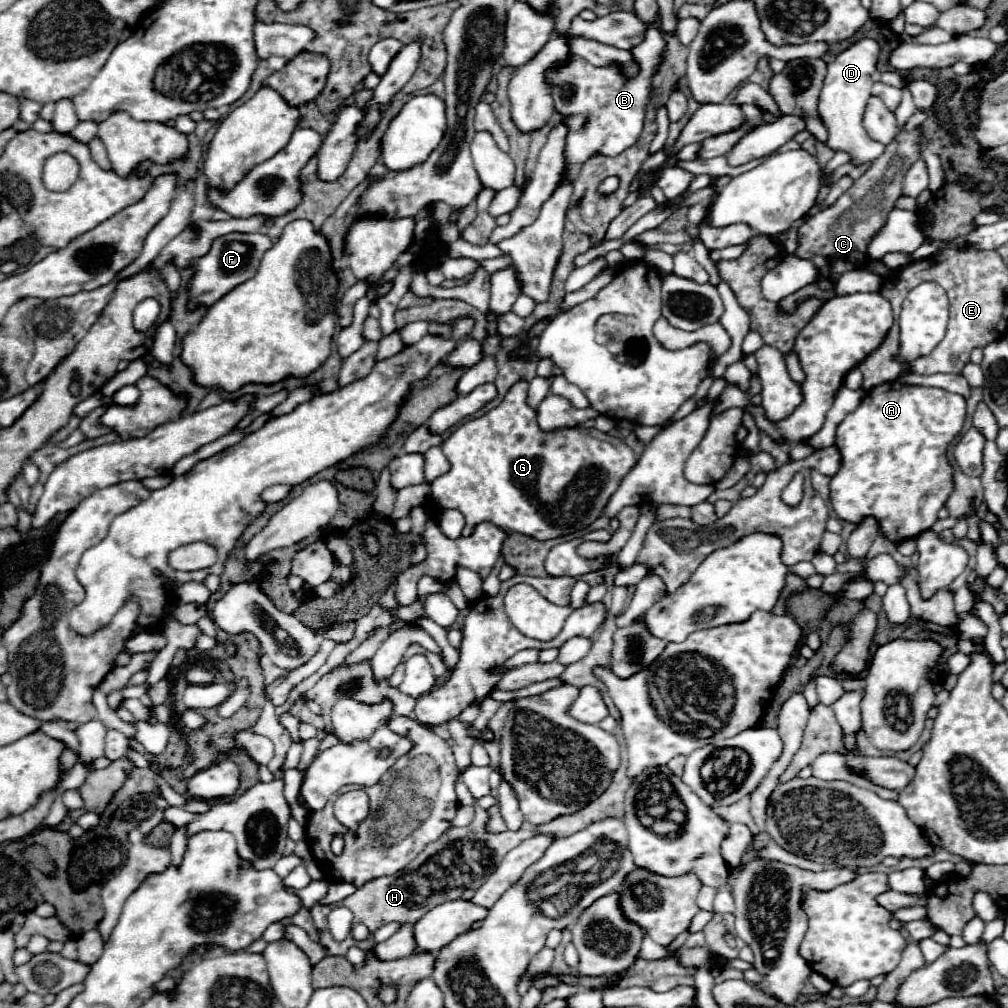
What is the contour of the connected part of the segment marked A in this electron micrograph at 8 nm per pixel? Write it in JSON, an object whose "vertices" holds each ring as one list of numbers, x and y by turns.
{"vertices":[[890,381,870,389,858,409,850,413,836,431,836,447,842,455,842,467,830,481,830,499,836,515,852,523,858,523,862,515,874,515,880,519,882,533,894,543,916,537,930,529,938,519,940,507,946,503,952,491,952,469,946,461,944,449,962,431,964,419,964,397,938,387,916,387]]}

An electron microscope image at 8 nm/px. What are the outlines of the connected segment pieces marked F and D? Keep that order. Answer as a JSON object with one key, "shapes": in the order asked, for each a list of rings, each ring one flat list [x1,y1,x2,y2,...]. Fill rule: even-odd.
{"shapes":[[[230,233,224,237,218,237,210,249,210,253,196,261,194,267,194,279,190,281,190,309,196,309,198,305,214,305,218,299,222,299,228,291,238,287,240,283,254,277,258,271,258,265,262,261,262,255,266,249,272,247,272,239,262,233]],[[874,39,856,41,846,51,842,51,832,63,828,63,828,73,824,77,824,85,820,93,818,115,822,117,822,123,828,129,828,147,832,151,846,151,854,165,872,163,886,149,882,143,872,141,862,127,862,115,866,101,870,97,872,73,876,71,878,55,880,55,880,45]]]}

